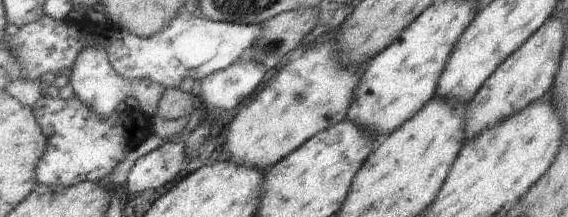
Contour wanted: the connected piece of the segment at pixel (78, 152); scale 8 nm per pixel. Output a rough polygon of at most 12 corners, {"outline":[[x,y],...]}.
{"outline":[[79,97],[31,105],[37,180],[107,181],[152,134],[139,107],[101,119]]}

